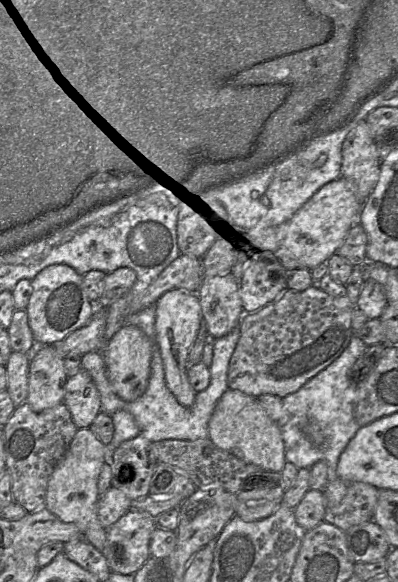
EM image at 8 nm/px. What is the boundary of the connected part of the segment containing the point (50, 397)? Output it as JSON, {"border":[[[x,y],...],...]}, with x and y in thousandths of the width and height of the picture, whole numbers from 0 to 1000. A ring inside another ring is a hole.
{"border":[[[95,593],[73,610],[65,691],[103,708],[158,691],[171,646],[136,593]]]}

